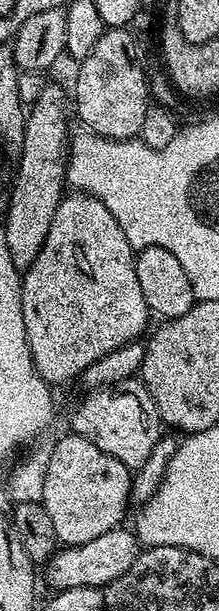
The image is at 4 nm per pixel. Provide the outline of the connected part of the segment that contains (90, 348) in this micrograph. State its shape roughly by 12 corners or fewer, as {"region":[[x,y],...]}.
{"region":[[65,196],[23,270],[52,387],[143,338],[136,253],[106,203]]}

